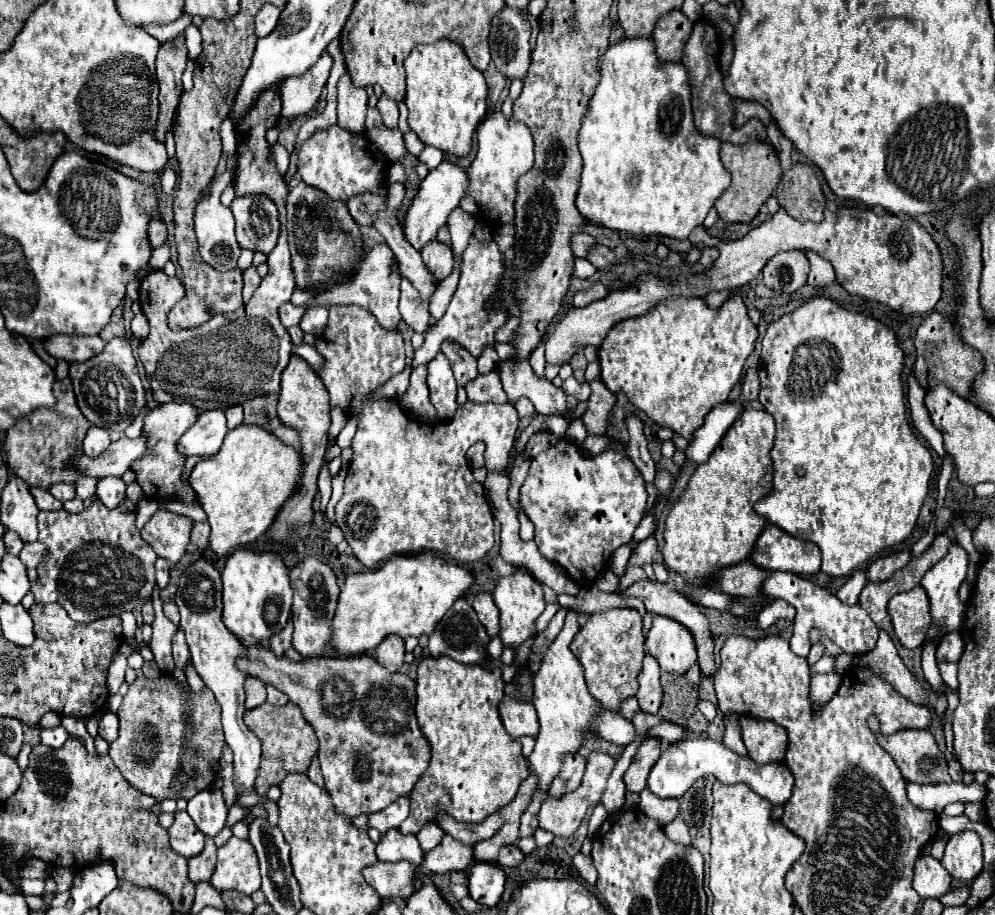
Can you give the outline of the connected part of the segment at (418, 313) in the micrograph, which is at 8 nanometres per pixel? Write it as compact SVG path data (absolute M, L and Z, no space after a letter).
M407 278L401 280L401 302L399 312L403 320L415 328L415 332L425 332L429 328L429 312L425 304L419 304L419 292L411 286Z

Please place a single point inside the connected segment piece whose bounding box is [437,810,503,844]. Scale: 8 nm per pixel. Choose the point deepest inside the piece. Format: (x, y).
(467, 833)

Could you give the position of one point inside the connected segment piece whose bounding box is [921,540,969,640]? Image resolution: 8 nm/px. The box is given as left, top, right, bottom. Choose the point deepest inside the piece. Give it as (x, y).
(941, 582)

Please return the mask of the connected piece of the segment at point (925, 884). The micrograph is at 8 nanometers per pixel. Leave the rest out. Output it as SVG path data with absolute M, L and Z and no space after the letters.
M923 854L915 864L913 888L925 898L941 898L951 890L951 874L931 854Z

